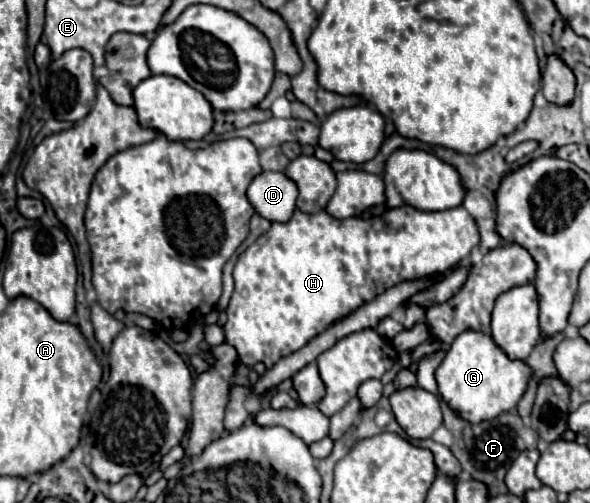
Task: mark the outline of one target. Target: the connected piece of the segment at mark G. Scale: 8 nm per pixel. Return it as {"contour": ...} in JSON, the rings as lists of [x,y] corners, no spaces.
{"contour":[[[462,332],[452,342],[446,358],[436,370],[438,392],[464,420],[478,424],[484,420],[494,420],[502,412],[512,410],[528,388],[534,370],[522,362],[512,360],[508,354],[496,346],[490,334],[484,332]]]}

